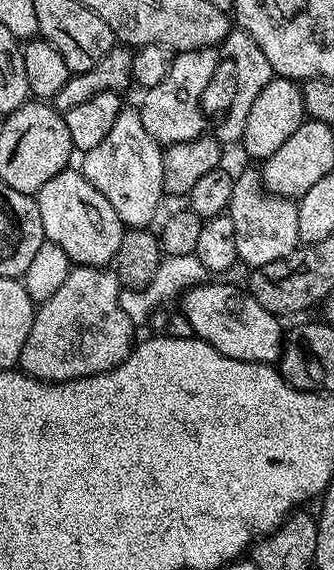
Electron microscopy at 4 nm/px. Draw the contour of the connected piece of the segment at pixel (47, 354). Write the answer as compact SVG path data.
M75 266L71 269L69 276L65 276L65 284L61 284L49 300L38 303L33 328L29 328L29 340L25 340L25 348L21 348L18 369L31 378L40 378L42 382L68 382L74 378L94 378L120 366L137 342L137 327L118 304L120 289L114 269L94 266Z

